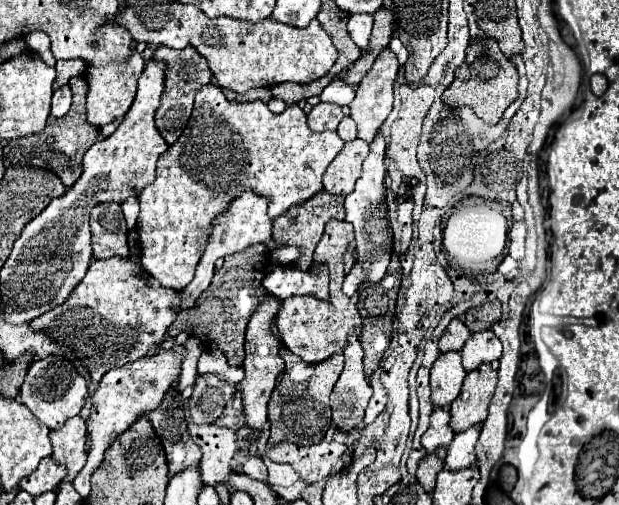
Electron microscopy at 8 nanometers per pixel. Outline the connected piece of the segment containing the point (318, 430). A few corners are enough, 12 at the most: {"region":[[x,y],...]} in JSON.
{"region":[[285,346],[269,400],[271,442],[319,444],[345,356],[319,364]]}

